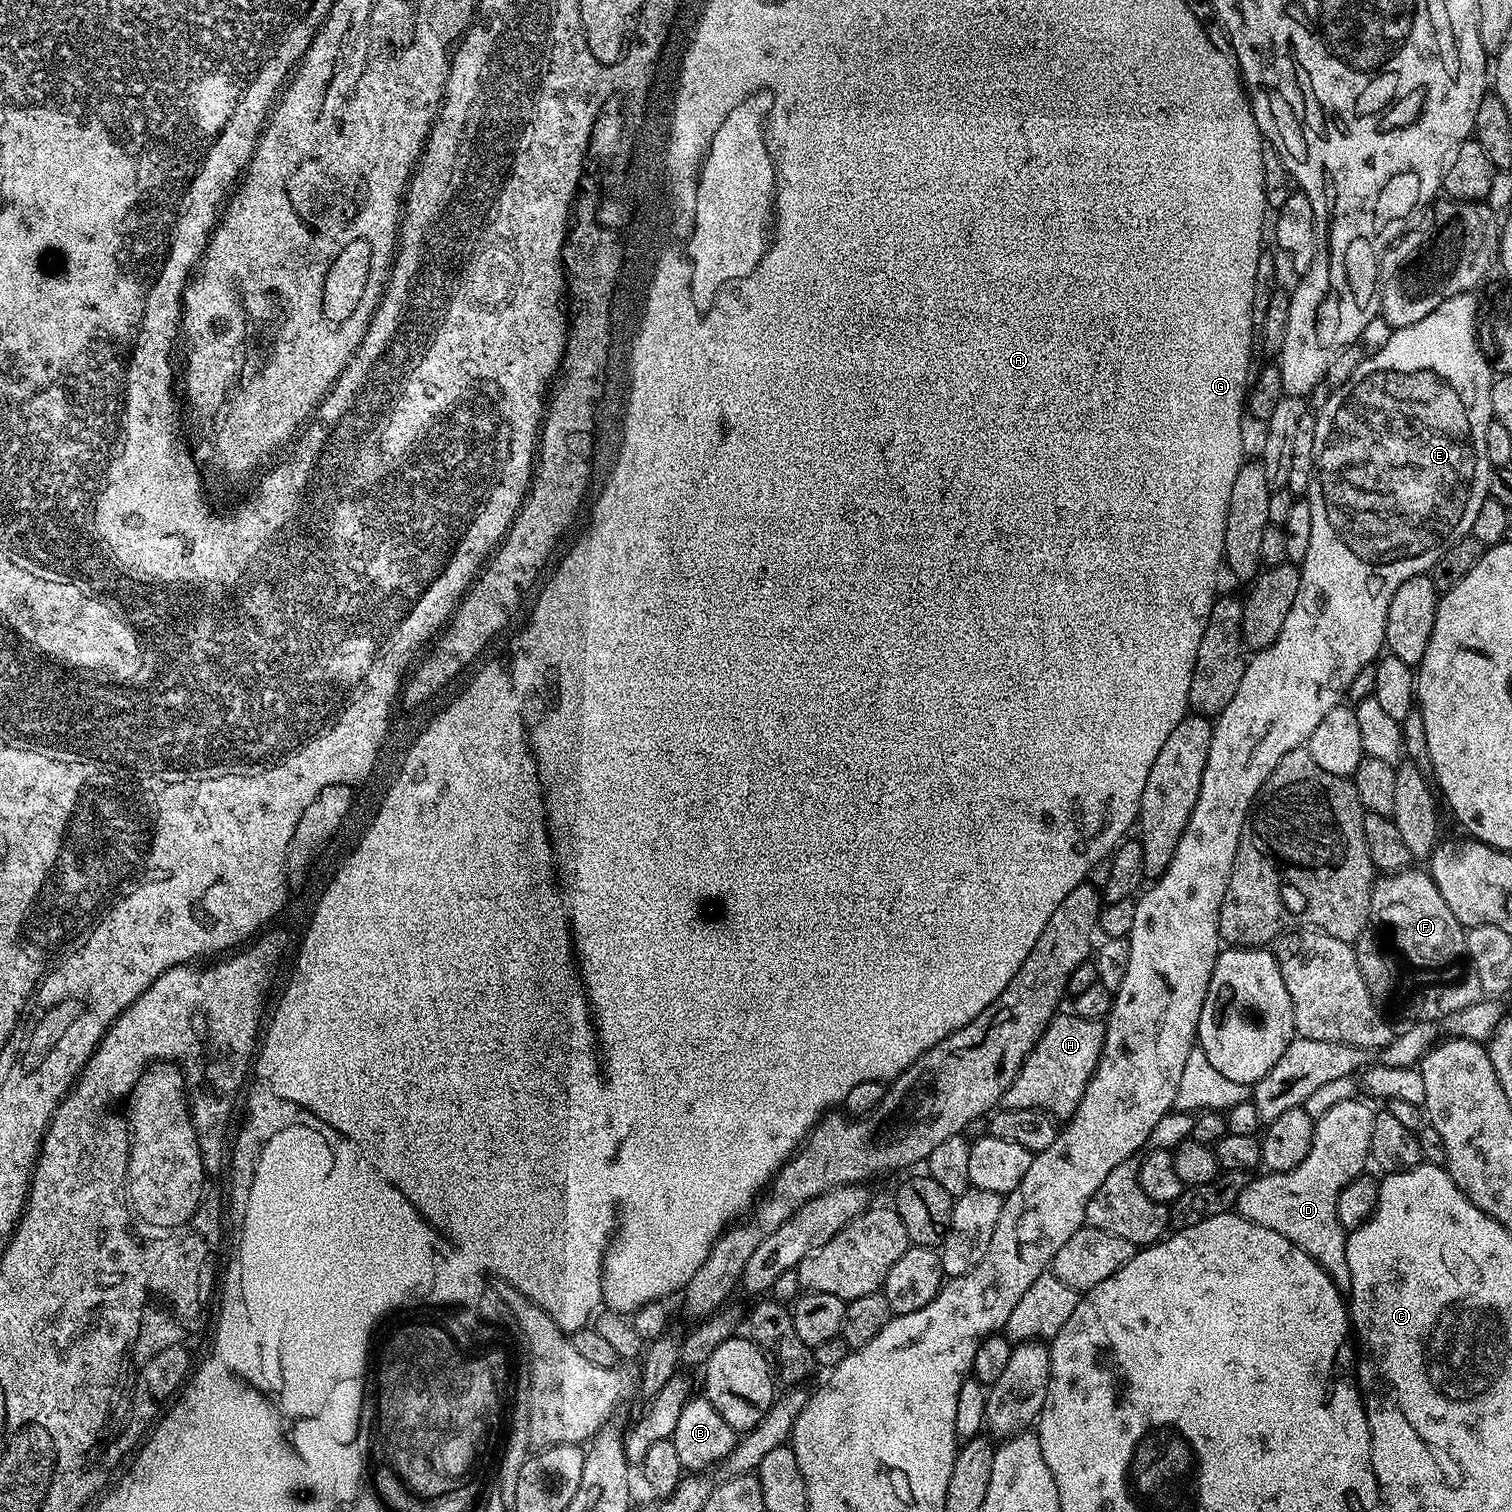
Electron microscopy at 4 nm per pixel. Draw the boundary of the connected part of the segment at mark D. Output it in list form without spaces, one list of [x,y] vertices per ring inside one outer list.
[[[1360,1098],[1330,1106],[1316,1120],[1312,1149],[1303,1162],[1289,1172],[1268,1172],[1257,1180],[1249,1179],[1235,1206],[1235,1211],[1250,1222],[1266,1226],[1266,1230],[1274,1230],[1306,1250],[1341,1290],[1351,1289],[1352,1283],[1344,1249],[1346,1230],[1338,1222],[1338,1194],[1365,1171],[1364,1163],[1369,1163],[1373,1115],[1373,1109],[1368,1109]]]

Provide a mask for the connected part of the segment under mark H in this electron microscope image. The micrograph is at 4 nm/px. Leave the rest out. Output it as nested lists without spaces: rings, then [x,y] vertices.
[[[1057,1015],[1048,1023],[1048,1029],[1024,1059],[1019,1074],[1002,1097],[1005,1109],[1039,1108],[1056,1118],[1071,1118],[1075,1114],[1086,1086],[1100,1064],[1105,1025],[1098,1020],[1067,1015]]]

